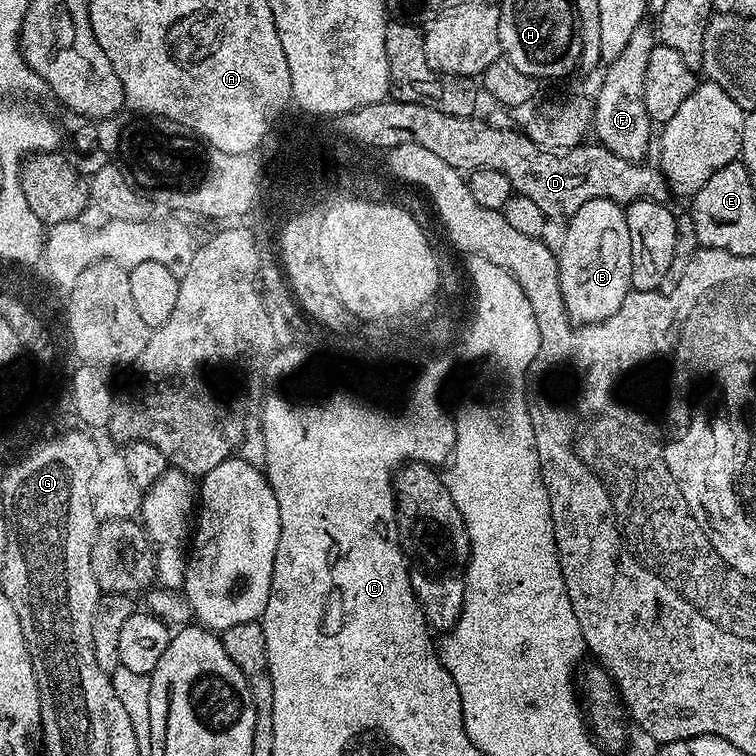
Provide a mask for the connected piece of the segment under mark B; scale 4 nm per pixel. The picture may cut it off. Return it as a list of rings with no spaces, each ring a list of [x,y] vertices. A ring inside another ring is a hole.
[[[591,200],[586,202],[573,214],[567,217],[565,237],[558,249],[558,269],[560,271],[560,293],[568,319],[573,325],[597,324],[618,306],[628,296],[632,288],[632,255],[630,254],[630,230],[626,230],[624,208],[609,200]]]

